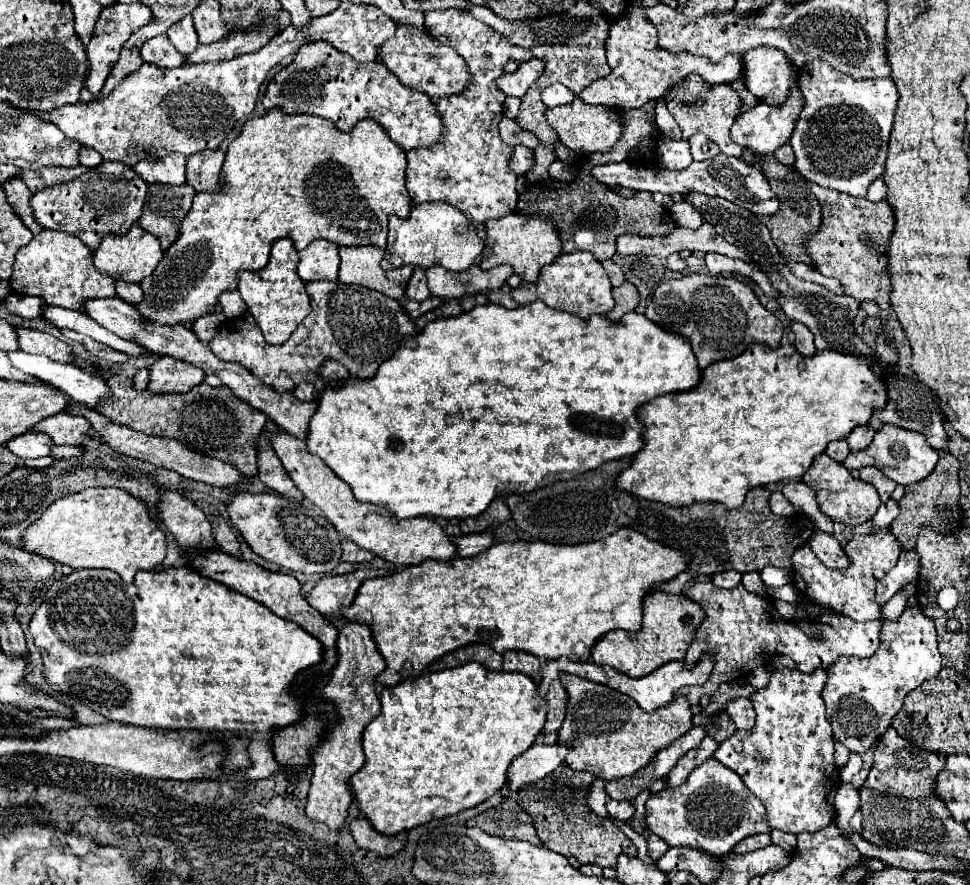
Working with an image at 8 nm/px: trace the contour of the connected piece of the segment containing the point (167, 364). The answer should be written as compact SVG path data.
M159 357L155 365L149 367L149 385L153 393L183 393L191 387L203 383L205 373L189 363L173 357Z

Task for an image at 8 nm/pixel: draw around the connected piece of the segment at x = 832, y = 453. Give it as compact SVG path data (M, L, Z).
M835 441L833 445L829 445L829 447L825 449L825 453L827 453L831 459L835 459L835 461L843 463L843 461L845 461L845 457L849 455L849 445L847 445L845 441Z

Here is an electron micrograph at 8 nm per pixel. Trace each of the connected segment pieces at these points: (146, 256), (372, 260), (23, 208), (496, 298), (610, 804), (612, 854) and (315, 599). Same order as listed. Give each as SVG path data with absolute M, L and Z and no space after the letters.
M135 223L125 235L107 235L101 241L101 247L93 253L93 263L95 263L97 271L101 271L113 279L141 283L145 277L149 277L155 271L161 257L163 257L163 251L161 251L161 245L155 239L155 235L143 231L143 227L139 227Z
M361 245L361 247L339 247L341 267L339 281L355 283L389 295L391 299L401 301L405 297L407 281L413 273L413 267L399 267L391 271L381 269L381 259L385 251L381 247Z
M15 177L15 179L7 181L7 183L3 185L3 189L5 189L5 193L7 193L9 205L15 209L15 213L17 213L19 219L25 223L25 227L27 227L33 235L37 235L39 231L43 231L43 227L39 227L39 223L35 223L31 205L29 205L33 193L27 189L27 185L25 185L19 177Z
M505 283L501 289L497 289L497 291L489 291L487 297L489 297L491 303L503 305L505 309L515 309L515 307L519 307L519 305L511 299L511 287L509 287L507 283Z
M609 799L607 801L607 811L613 817L621 819L621 821L629 821L633 817L633 813L635 813L635 807L629 801L613 801L613 799Z
M561 765L545 779L539 779L525 789L521 787L521 791L517 791L517 803L533 817L535 831L547 849L565 857L575 857L579 863L615 867L621 853L637 855L637 847L623 831L617 829L611 819L603 819L587 807L587 787L593 781L595 775L587 771L575 771L569 765Z
M361 567L357 571L337 575L337 577L323 577L313 591L307 595L311 607L315 607L325 617L341 617L341 607L349 607L357 595L361 583L369 577L391 575L395 569L367 569Z

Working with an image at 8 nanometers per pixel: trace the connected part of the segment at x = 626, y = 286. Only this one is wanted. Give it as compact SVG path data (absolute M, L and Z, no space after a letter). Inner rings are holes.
M623 283L621 287L613 289L613 299L615 299L615 307L607 313L607 317L611 321L619 321L621 315L629 313L629 311L635 311L635 307L639 305L639 293L637 293L637 287L633 283Z

